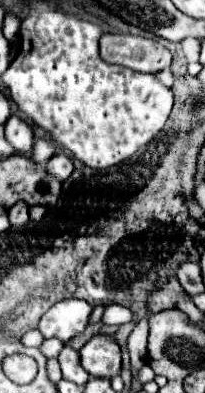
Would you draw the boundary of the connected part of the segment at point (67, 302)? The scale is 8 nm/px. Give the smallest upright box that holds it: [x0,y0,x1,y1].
[38,297,92,343]

